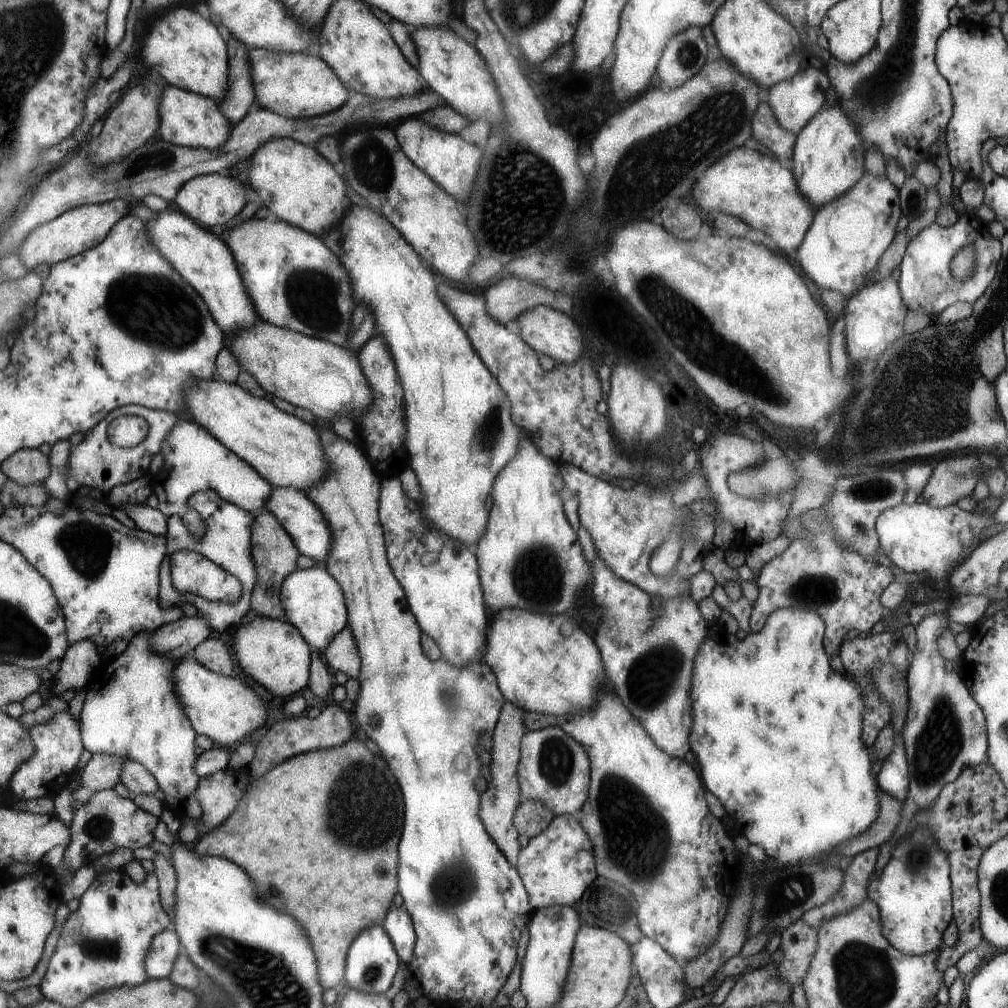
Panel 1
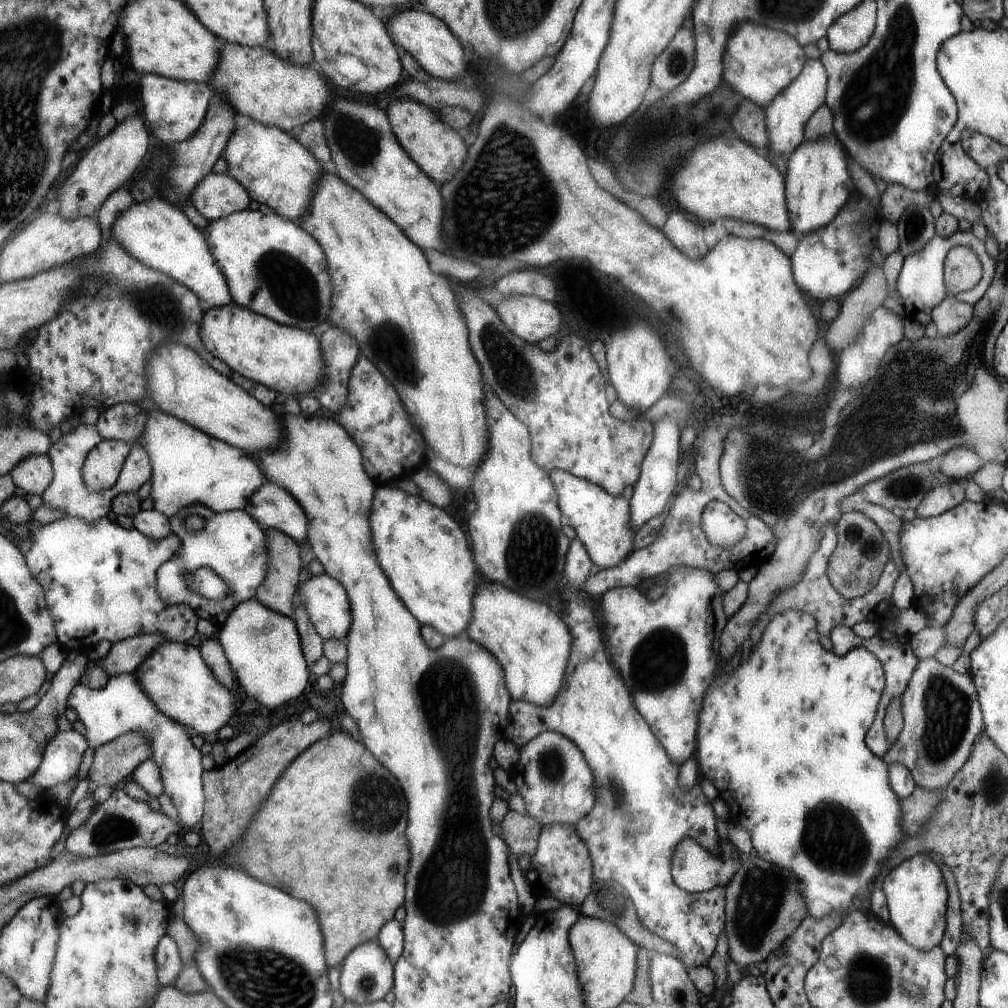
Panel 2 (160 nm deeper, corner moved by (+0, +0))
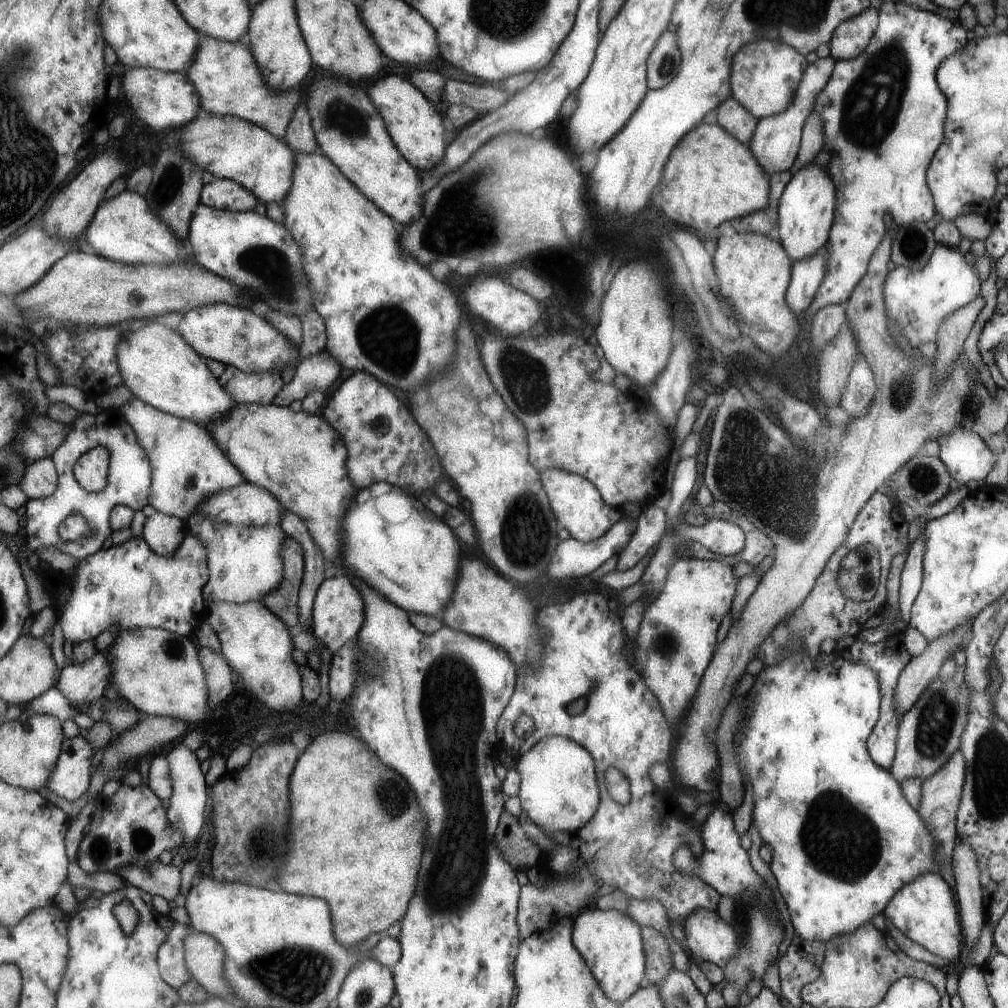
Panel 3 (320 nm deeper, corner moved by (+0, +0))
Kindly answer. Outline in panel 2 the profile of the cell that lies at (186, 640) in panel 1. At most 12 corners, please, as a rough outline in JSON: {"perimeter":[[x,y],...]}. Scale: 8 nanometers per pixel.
{"perimeter":[[159,632],[112,645],[95,664],[108,677],[136,672],[169,642]]}

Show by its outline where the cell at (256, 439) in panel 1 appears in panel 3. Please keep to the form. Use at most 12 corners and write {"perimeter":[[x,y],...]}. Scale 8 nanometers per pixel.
{"perimeter":[[142,320],[118,362],[133,396],[206,426],[235,398],[173,323]]}

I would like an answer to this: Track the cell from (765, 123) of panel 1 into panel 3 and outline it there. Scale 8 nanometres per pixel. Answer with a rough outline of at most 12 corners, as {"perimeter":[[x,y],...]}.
{"perimeter":[[733,96],[717,107],[717,125],[745,145],[759,122]]}

